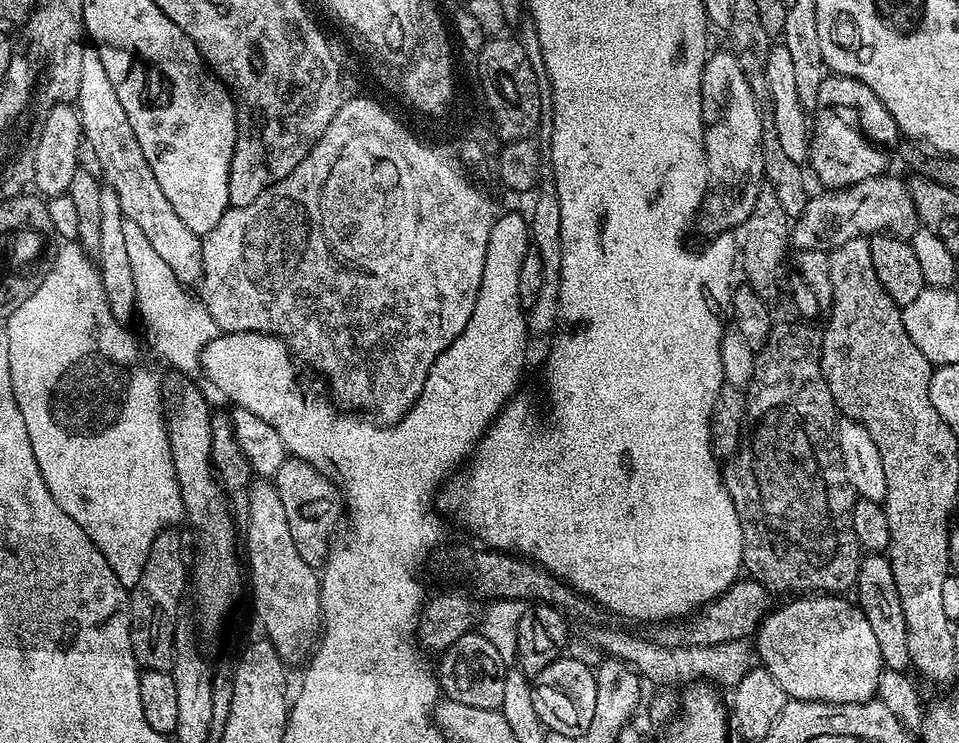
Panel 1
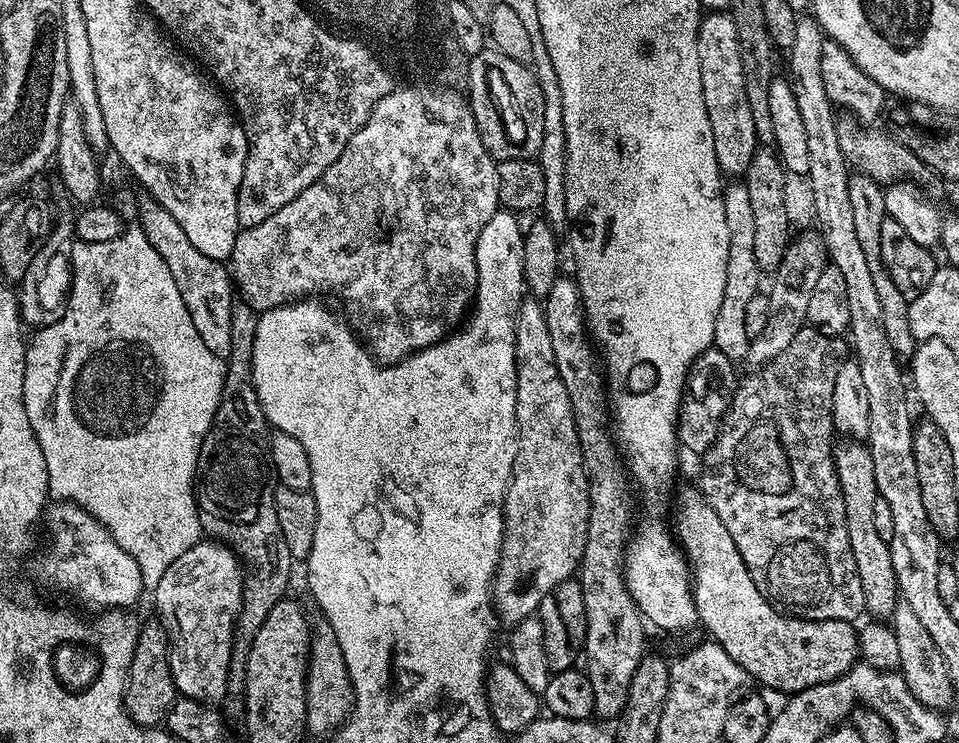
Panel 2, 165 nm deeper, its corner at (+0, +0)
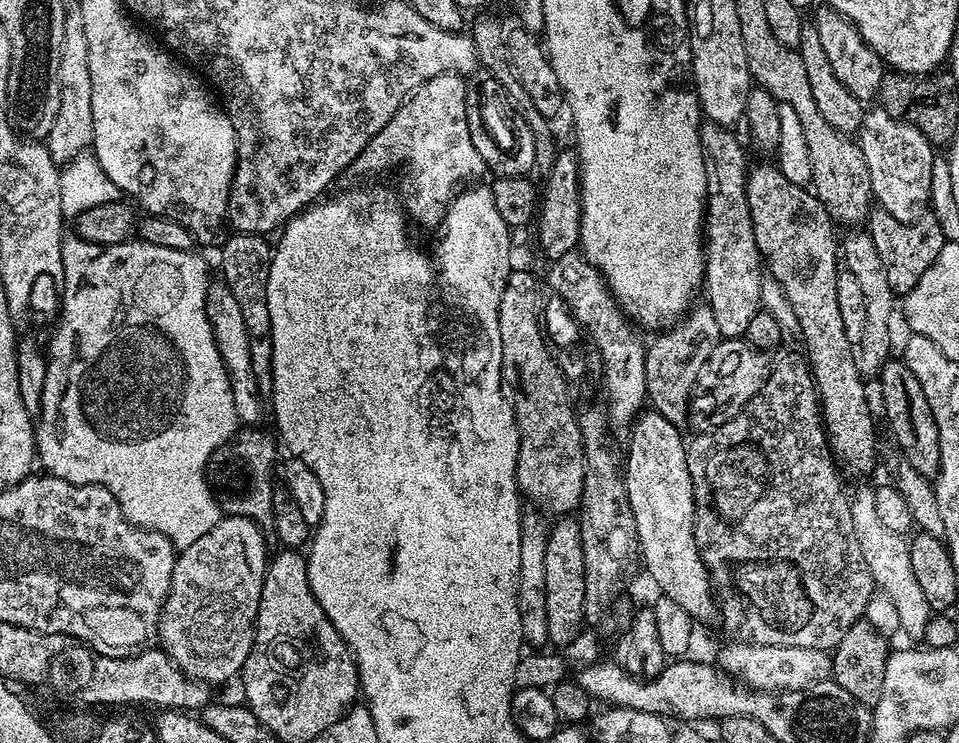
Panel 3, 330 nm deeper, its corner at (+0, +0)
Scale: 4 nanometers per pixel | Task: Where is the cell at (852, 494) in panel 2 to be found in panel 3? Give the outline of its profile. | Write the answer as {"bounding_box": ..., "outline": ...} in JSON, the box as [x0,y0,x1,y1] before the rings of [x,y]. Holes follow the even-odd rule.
{"bounding_box":[746,162,876,472],"outline":[[[772,162],[753,163],[749,167],[746,198],[750,202],[750,222],[754,222],[754,242],[760,251],[763,267],[767,275],[776,280],[778,286],[782,286],[786,300],[790,302],[794,316],[798,318],[799,337],[804,338],[804,344],[808,347],[806,362],[816,385],[818,407],[822,413],[831,455],[852,472],[868,472],[876,464],[876,424],[872,421],[868,396],[864,393],[865,377],[860,374],[856,365],[854,341],[846,338],[842,312],[838,310],[838,235],[832,229],[833,218],[814,191],[805,185],[790,182]]]}

